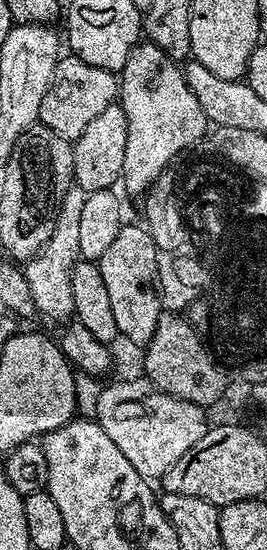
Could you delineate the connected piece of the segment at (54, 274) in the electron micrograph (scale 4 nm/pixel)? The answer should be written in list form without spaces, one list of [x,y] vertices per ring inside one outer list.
[[[72,185],[60,205],[60,213],[56,216],[54,232],[50,240],[38,251],[33,258],[23,263],[22,269],[26,280],[30,284],[30,296],[34,300],[37,311],[48,318],[73,317],[74,291],[70,288],[70,276],[74,272],[77,262],[81,261],[78,236],[82,231],[78,229],[78,216],[82,212],[85,192],[81,186]]]

